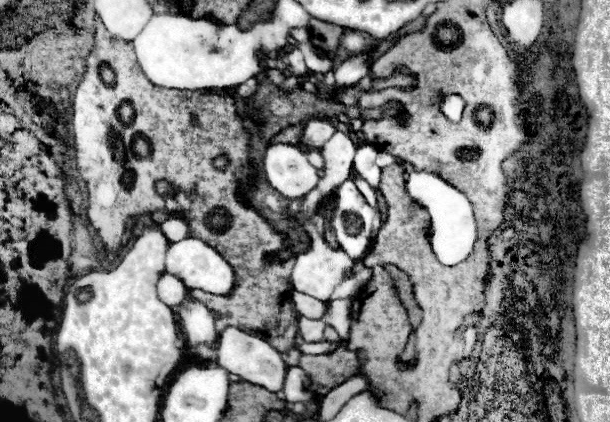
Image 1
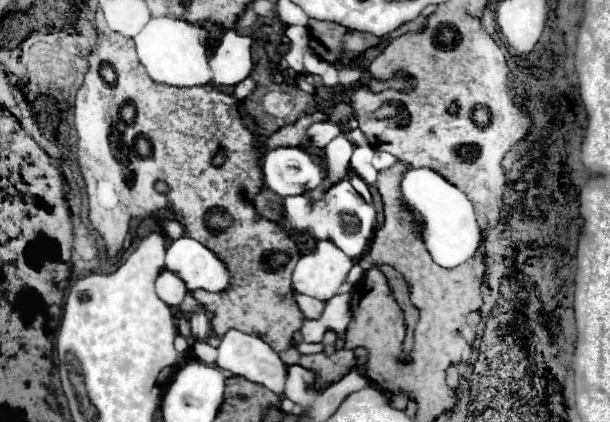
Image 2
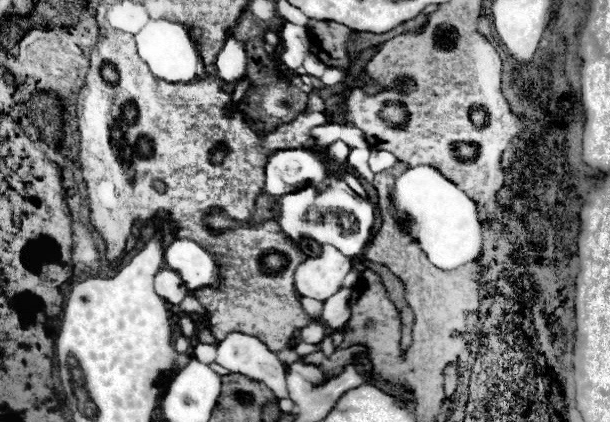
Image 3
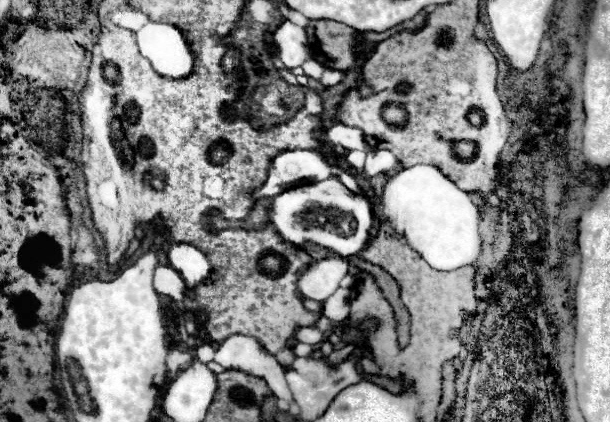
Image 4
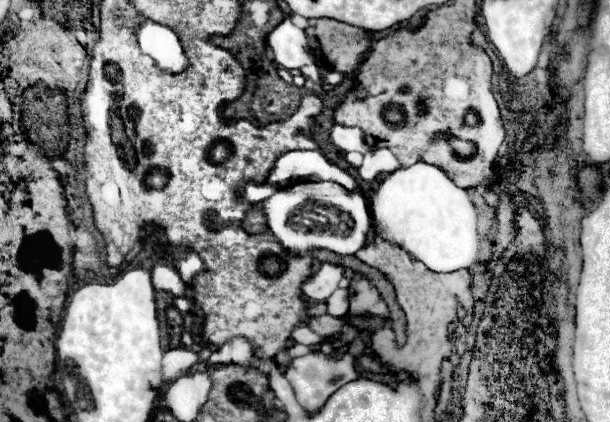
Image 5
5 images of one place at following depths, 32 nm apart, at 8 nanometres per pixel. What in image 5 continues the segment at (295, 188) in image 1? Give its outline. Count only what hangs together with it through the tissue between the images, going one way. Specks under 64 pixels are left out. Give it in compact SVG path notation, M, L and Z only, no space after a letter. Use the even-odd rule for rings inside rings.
M292 150L292 152L284 152L284 154L280 154L280 156L276 158L276 164L274 164L274 168L270 170L270 174L268 174L268 178L266 178L264 184L260 184L260 186L246 186L246 188L244 188L244 196L246 196L250 202L260 202L260 200L272 196L276 190L286 188L286 186L290 186L292 182L298 182L298 180L308 180L308 182L334 180L334 182L346 186L348 190L358 190L358 184L356 184L354 176L350 176L346 170L338 168L336 164L328 162L326 156L324 156L320 150L302 150L302 152Z

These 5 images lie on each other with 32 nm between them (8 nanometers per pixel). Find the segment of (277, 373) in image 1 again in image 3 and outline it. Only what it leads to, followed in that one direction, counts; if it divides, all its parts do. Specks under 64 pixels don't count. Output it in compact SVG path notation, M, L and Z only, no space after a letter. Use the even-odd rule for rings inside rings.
M230 332L218 344L216 364L230 372L238 372L264 382L274 394L286 390L286 366L274 352L268 350L264 342L254 336Z

